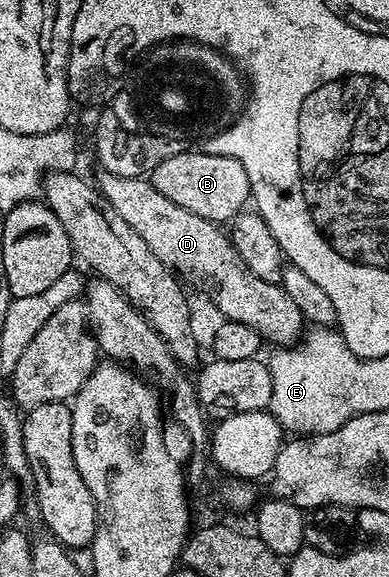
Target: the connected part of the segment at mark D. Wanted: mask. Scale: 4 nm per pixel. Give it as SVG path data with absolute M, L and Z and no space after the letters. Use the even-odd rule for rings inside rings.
M101 172L99 176L98 188L114 207L114 211L118 211L118 215L122 215L122 219L126 219L126 223L130 223L130 227L134 227L134 231L138 231L142 239L146 239L150 251L154 251L154 255L158 255L158 259L162 259L162 263L166 263L168 269L183 278L189 286L192 284L194 288L208 293L209 299L216 304L217 311L221 313L221 318L250 327L265 342L273 341L273 346L276 347L291 347L301 340L306 322L294 299L286 295L283 285L254 275L254 271L246 267L246 263L232 245L231 236L225 230L223 233L220 230L223 228L217 222L202 219L186 211L186 207L178 207L178 203L170 203L170 199L166 199L166 195L162 195L162 191L155 189L151 180L144 177L119 177L106 172Z

